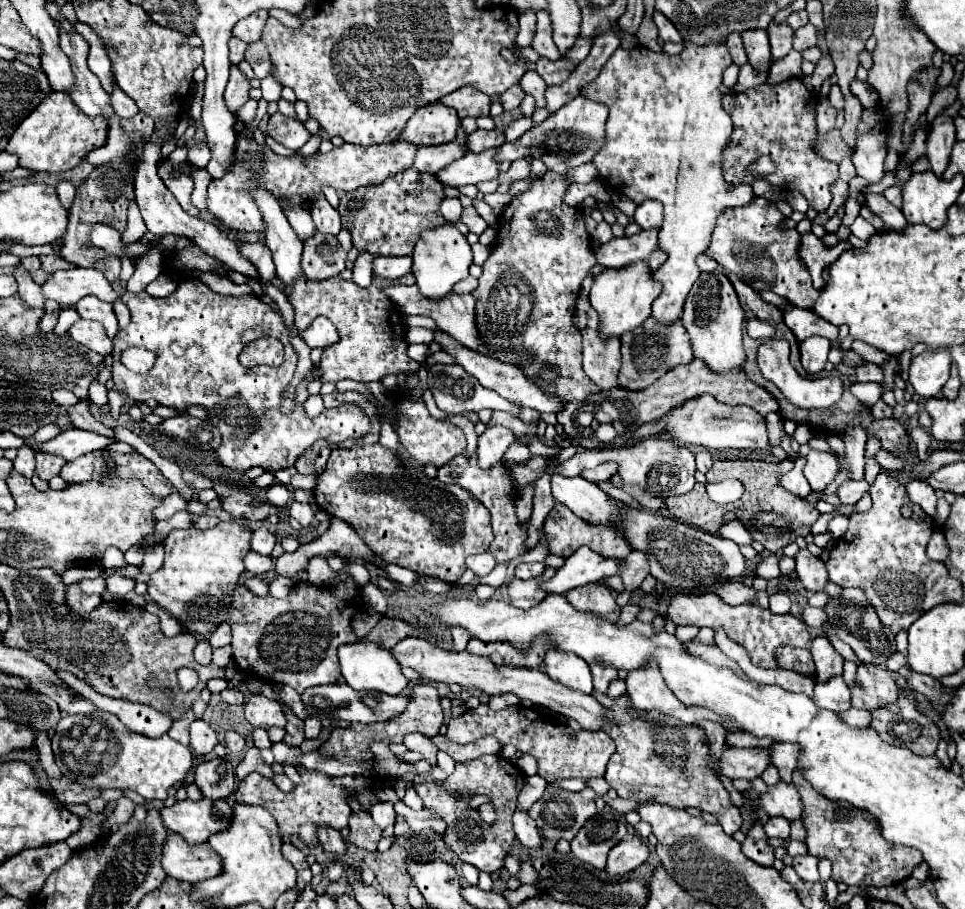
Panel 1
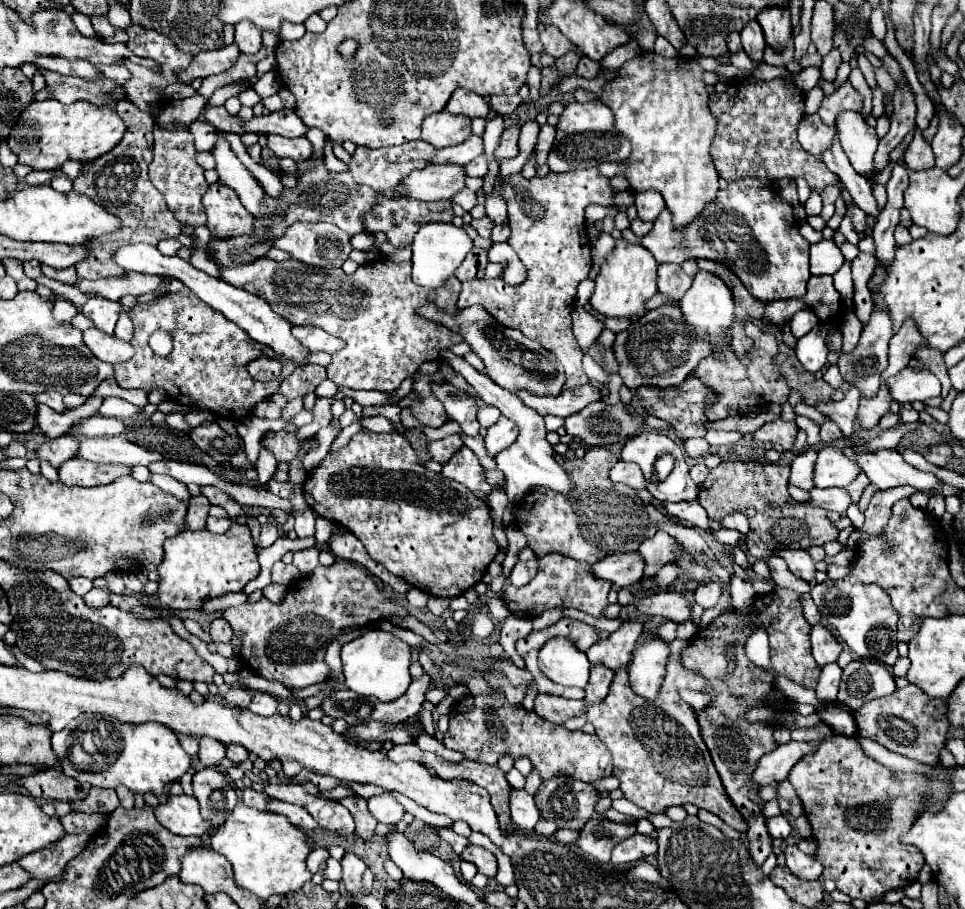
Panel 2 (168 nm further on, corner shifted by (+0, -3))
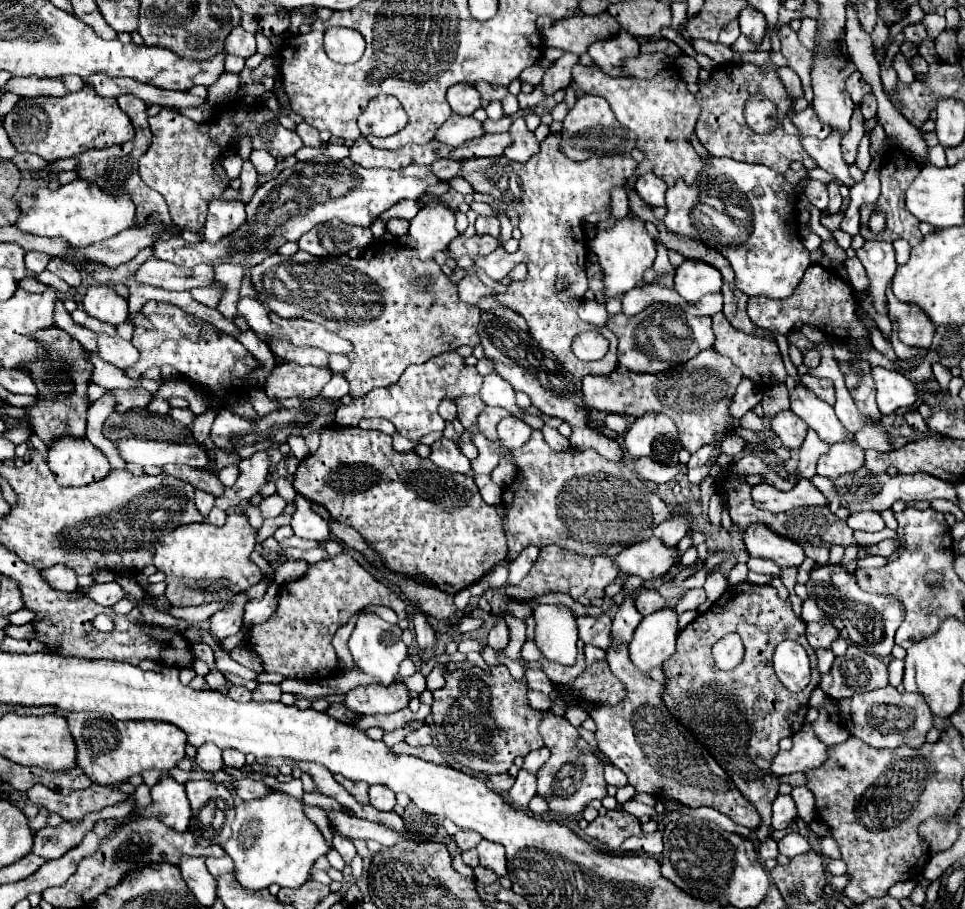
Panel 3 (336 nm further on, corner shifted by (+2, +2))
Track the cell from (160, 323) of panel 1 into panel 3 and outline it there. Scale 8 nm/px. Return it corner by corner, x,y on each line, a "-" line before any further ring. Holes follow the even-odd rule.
147,301
141,307
141,313
153,323
153,331
135,327
131,341
139,349
141,357
131,369
125,369
127,377
131,379
139,379
149,367
171,365
189,383
193,383
195,387
199,387
209,395
213,395
215,389
215,397
219,397
219,391
227,391
231,387
232,392
234,388
242,386
247,373
259,369
259,361
251,357
251,353
235,337
219,331
217,327
213,327
203,319
183,313
183,309
179,309
177,305

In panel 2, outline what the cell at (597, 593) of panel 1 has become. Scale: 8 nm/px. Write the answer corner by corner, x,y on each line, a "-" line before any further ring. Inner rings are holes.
547,554
543,558
539,558
539,572
537,576
521,588
515,586
507,586
507,594
503,592
503,600
507,602
511,614
519,616
519,618
535,618
537,614
555,608
555,606
563,606
563,608
577,608
589,616
601,618
603,610
607,608
607,594
611,590
611,584
607,580
595,578
591,566
587,562
577,562
573,558
567,558
563,554

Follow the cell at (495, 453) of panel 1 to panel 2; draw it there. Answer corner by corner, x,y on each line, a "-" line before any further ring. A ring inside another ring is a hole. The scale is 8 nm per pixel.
501,416
499,422
487,430
487,436
485,436
485,446
487,446
489,456
509,448
517,440
517,434
519,434
517,424
513,420

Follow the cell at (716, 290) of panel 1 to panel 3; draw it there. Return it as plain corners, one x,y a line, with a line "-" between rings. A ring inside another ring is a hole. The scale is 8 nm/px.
685,261
675,271
675,289
685,301
701,301
709,293
719,293
721,287
721,273
703,261

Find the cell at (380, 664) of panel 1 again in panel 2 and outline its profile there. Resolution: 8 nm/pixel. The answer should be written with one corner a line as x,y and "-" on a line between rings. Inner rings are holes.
369,628
363,636
347,642
341,648
345,686
361,696
375,696
381,702
397,700
409,688
409,666
411,666
411,646
391,632

